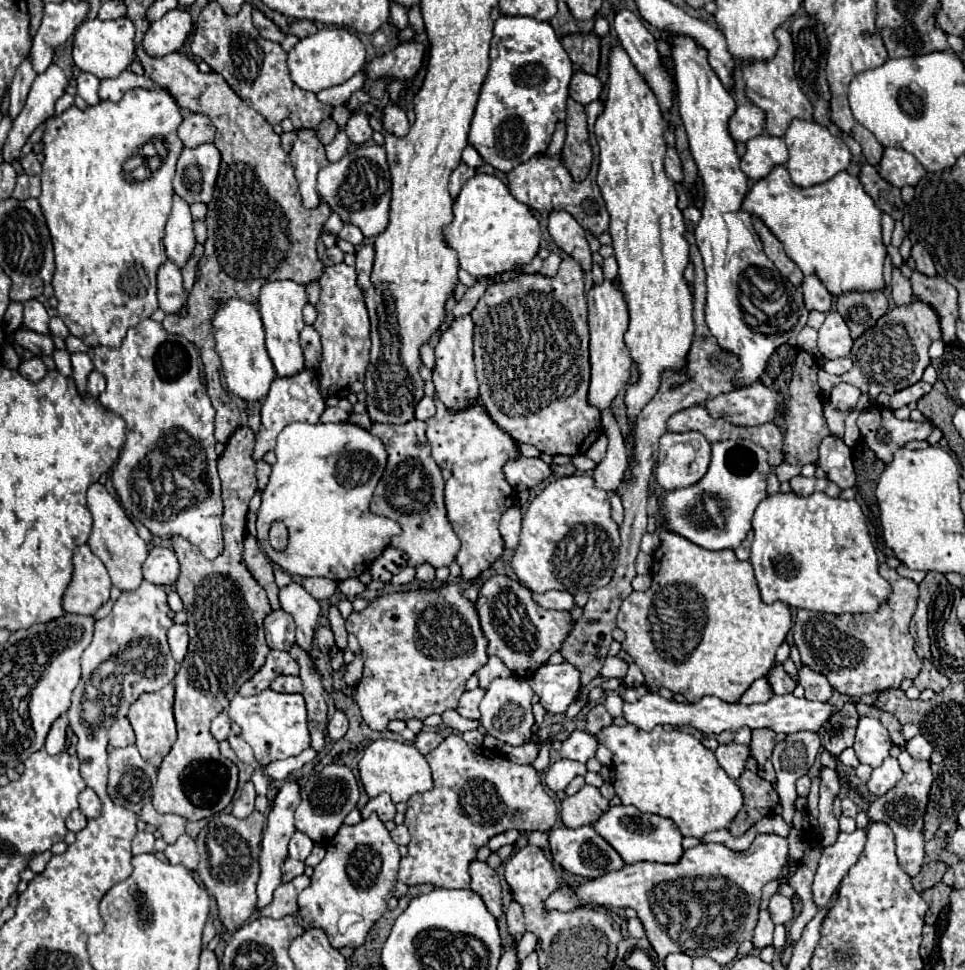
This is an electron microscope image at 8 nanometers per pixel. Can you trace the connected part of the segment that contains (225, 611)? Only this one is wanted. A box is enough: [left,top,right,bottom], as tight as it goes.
[153,425,271,821]

